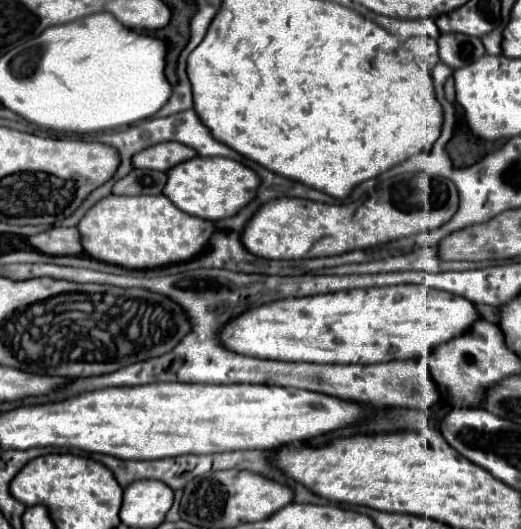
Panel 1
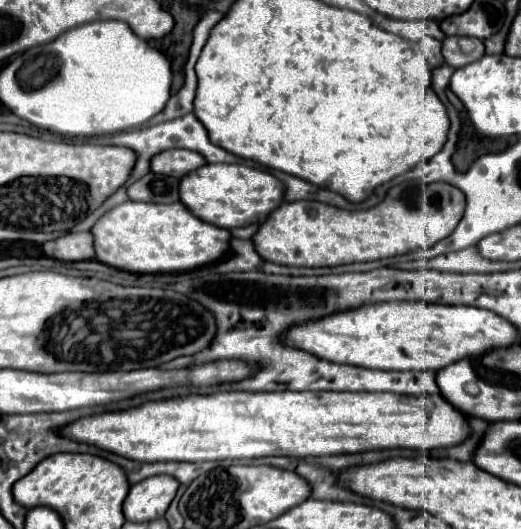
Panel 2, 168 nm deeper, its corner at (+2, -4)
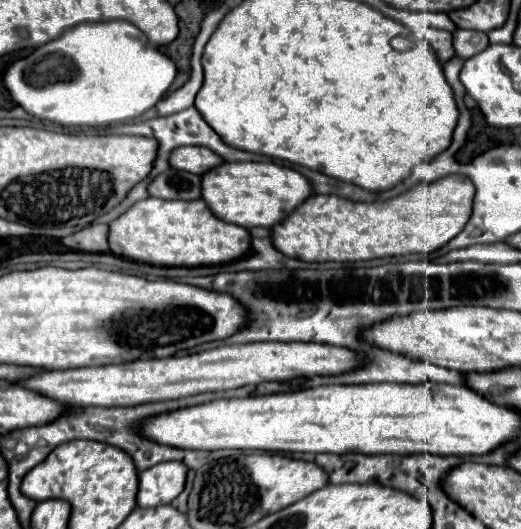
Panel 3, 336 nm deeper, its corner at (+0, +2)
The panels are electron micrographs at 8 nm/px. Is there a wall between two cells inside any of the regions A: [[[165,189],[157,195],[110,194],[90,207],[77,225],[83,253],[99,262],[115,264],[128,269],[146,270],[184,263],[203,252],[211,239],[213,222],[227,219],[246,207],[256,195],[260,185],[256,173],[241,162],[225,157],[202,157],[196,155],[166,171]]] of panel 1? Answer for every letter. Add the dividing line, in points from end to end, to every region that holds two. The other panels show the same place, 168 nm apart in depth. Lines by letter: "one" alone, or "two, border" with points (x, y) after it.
A: two, border (160, 193), (163, 193), (183, 211), (208, 219), (212, 223)

